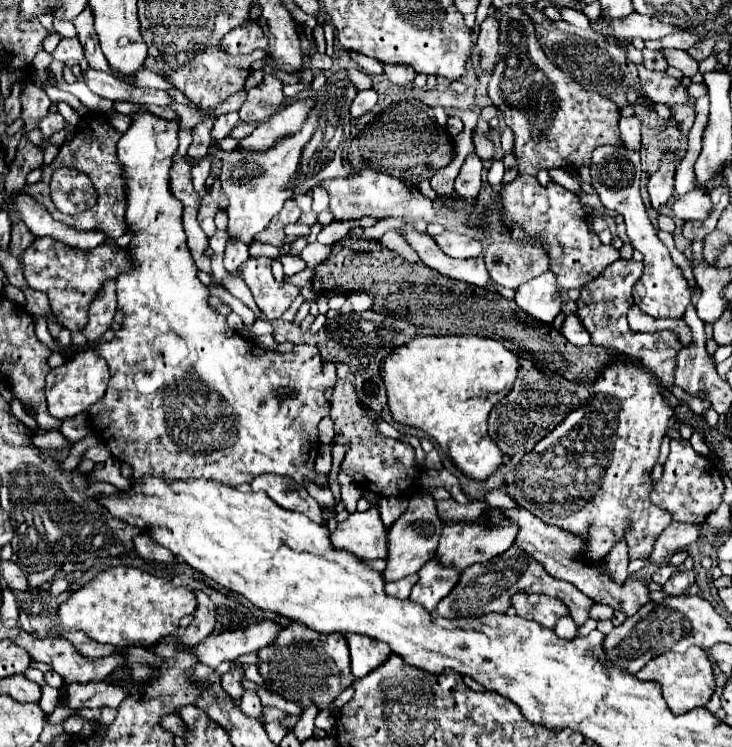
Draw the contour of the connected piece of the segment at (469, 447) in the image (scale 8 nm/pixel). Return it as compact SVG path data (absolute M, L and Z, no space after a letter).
M420 336L396 348L382 364L382 380L388 392L392 418L410 428L424 430L448 452L456 467L472 480L490 478L502 464L502 452L488 436L488 414L508 394L518 376L518 356L502 342L482 336Z

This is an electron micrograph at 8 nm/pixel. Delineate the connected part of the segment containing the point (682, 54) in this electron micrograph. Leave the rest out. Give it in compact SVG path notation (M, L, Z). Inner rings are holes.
M678 49L660 50L666 56L669 66L680 68L684 76L694 76L698 72L698 62L686 51Z

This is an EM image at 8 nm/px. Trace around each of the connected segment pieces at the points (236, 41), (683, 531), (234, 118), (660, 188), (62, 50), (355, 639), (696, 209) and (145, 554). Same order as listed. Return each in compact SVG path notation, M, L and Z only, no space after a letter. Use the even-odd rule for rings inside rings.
M252 6L246 26L238 26L230 34L226 34L220 40L220 48L230 56L250 54L252 50L258 50L258 48L266 50L268 42L266 42L266 36L262 34L262 28L258 26L258 16L260 16L260 10Z
M672 522L668 528L664 528L660 532L660 536L654 542L654 550L650 554L650 558L654 562L666 560L668 556L672 556L678 548L684 548L688 544L692 544L698 534L700 534L702 526L686 526L684 522Z
M228 112L228 114L218 116L218 118L216 118L216 124L214 124L214 130L212 130L212 138L214 138L214 140L226 138L238 122L240 122L238 112Z
M664 160L660 164L660 170L654 172L648 180L648 194L650 194L650 204L652 210L660 212L670 196L674 194L674 160Z
M62 38L52 56L54 60L60 60L64 64L80 64L80 60L84 60L84 52L78 38Z
M346 634L350 656L352 656L352 674L356 678L364 678L368 672L378 668L392 654L386 642L374 642L372 638L360 634Z
M692 190L686 196L676 196L674 216L678 220L704 220L712 212L712 200L702 190Z
M140 534L134 538L134 544L136 544L136 550L142 558L148 558L148 560L156 560L156 562L162 562L162 564L178 564L178 558L164 546L156 544L150 536L146 534Z

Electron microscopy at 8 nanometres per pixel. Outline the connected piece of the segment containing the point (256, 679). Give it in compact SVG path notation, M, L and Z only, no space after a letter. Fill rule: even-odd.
M243 665L245 677L252 682L256 683L260 688L267 690L266 685L264 684L264 679L262 679L262 676L258 670L257 665Z

